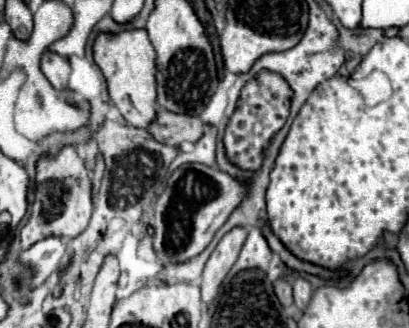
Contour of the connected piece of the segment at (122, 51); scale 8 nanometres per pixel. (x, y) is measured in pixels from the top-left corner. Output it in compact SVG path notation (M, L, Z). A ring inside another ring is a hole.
M128 29L120 33L98 33L94 41L94 61L104 73L112 103L134 127L148 127L156 113L156 51L146 29Z

